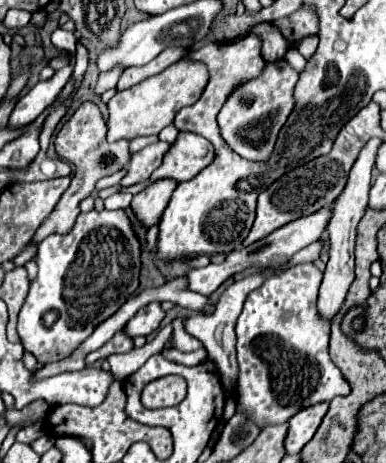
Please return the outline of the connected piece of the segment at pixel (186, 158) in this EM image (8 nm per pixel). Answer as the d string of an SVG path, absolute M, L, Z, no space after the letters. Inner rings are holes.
M180 132L176 144L170 146L160 168L154 170L152 178L130 188L120 188L120 192L138 194L138 190L144 190L148 184L156 180L164 180L164 178L170 178L174 182L186 182L194 178L200 170L204 170L212 160L214 160L214 148L204 136Z

